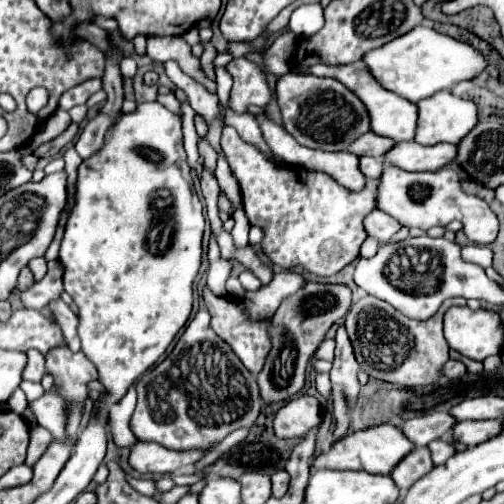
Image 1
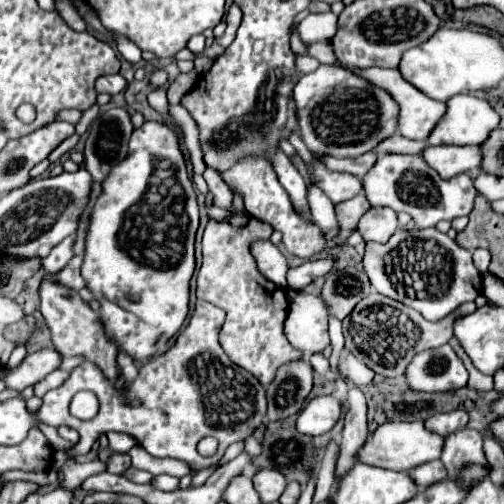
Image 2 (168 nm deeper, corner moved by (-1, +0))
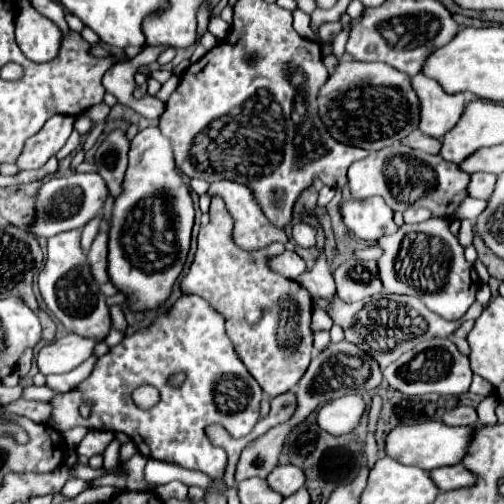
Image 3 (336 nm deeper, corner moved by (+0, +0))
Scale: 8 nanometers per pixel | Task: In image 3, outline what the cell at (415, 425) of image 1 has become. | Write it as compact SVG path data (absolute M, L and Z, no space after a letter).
M459 406L445 412L441 422L447 426L473 426L477 424L477 412L471 406Z

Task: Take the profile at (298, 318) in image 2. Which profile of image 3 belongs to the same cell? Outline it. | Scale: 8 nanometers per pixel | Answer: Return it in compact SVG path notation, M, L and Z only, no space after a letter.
M313 302L313 310L311 310L311 332L331 330L331 326L333 326L333 320L329 318L329 314Z

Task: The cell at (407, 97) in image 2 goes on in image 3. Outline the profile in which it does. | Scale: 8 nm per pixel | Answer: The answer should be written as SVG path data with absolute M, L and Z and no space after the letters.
M415 74L411 78L411 86L421 106L419 130L431 138L443 138L443 134L457 124L461 106L465 106L465 96L445 94L437 82L423 74Z

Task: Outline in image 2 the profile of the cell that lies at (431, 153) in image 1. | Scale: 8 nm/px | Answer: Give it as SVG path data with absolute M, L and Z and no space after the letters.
M428 146L424 158L442 178L458 174L476 176L482 168L480 146Z

